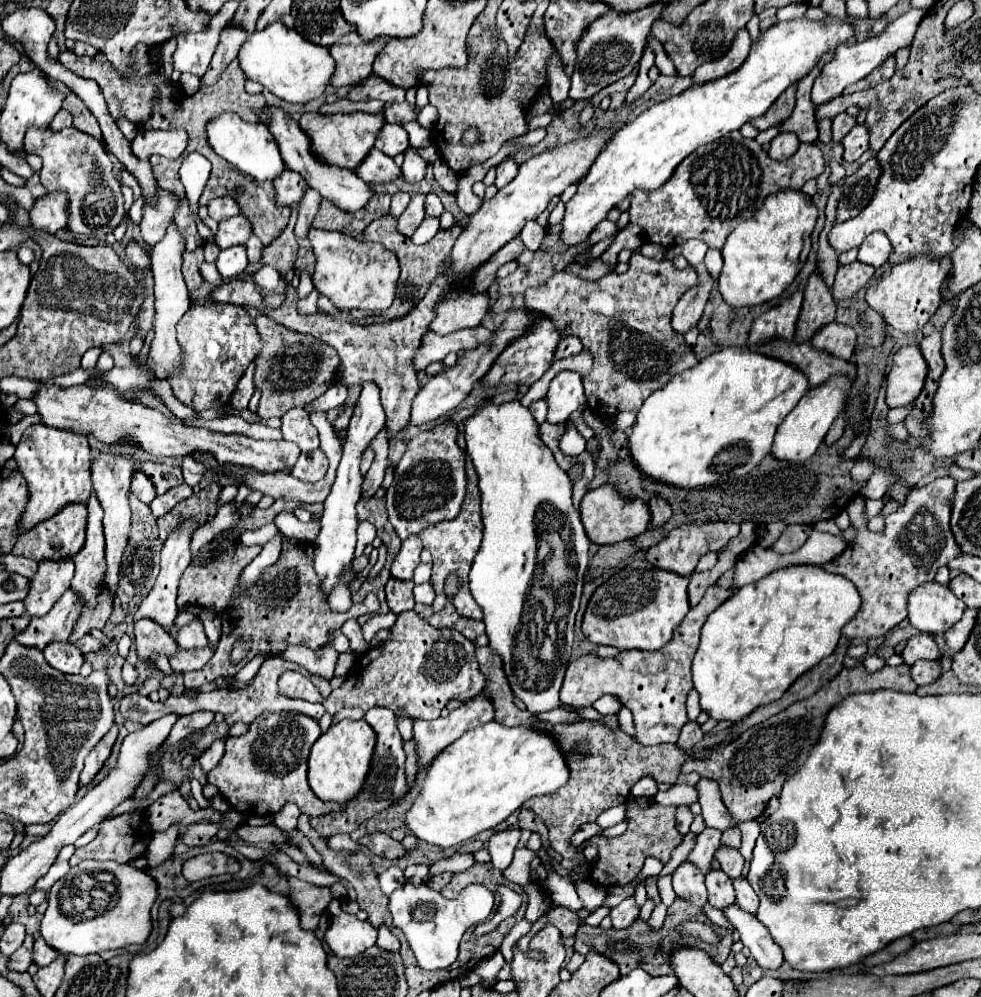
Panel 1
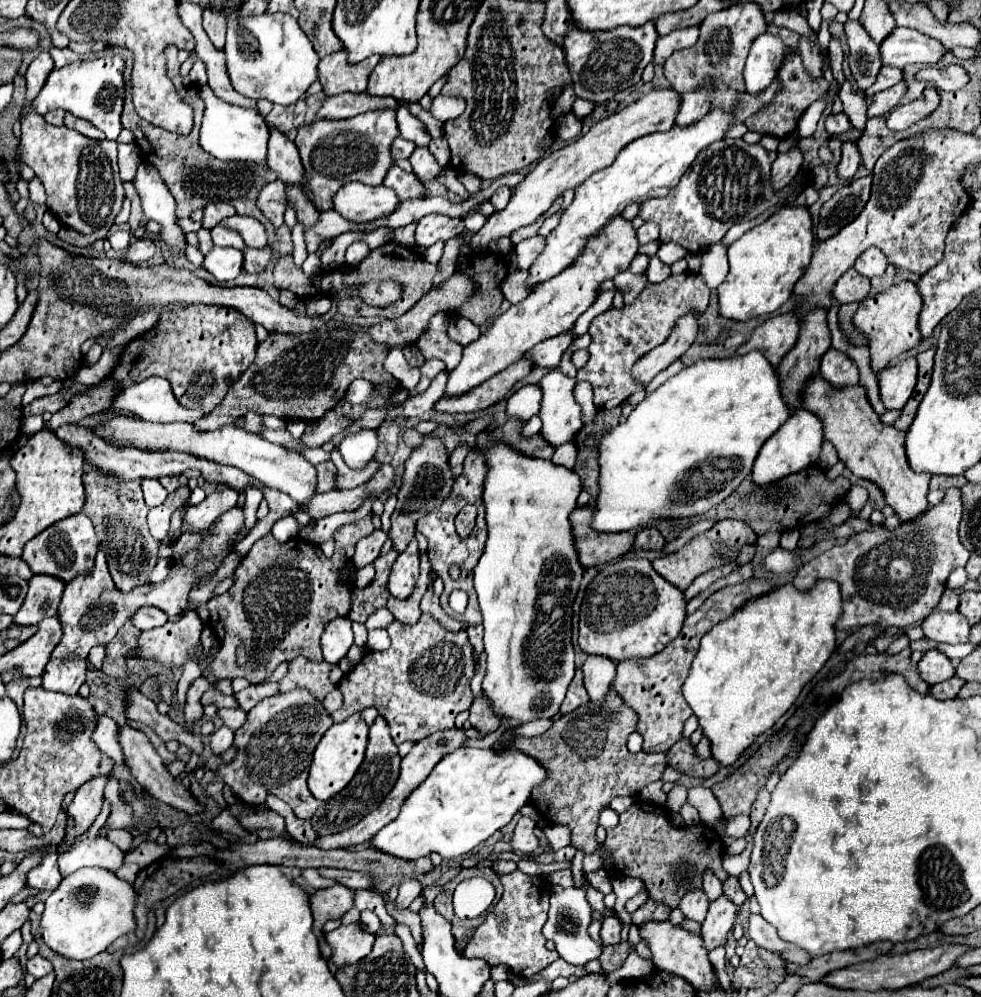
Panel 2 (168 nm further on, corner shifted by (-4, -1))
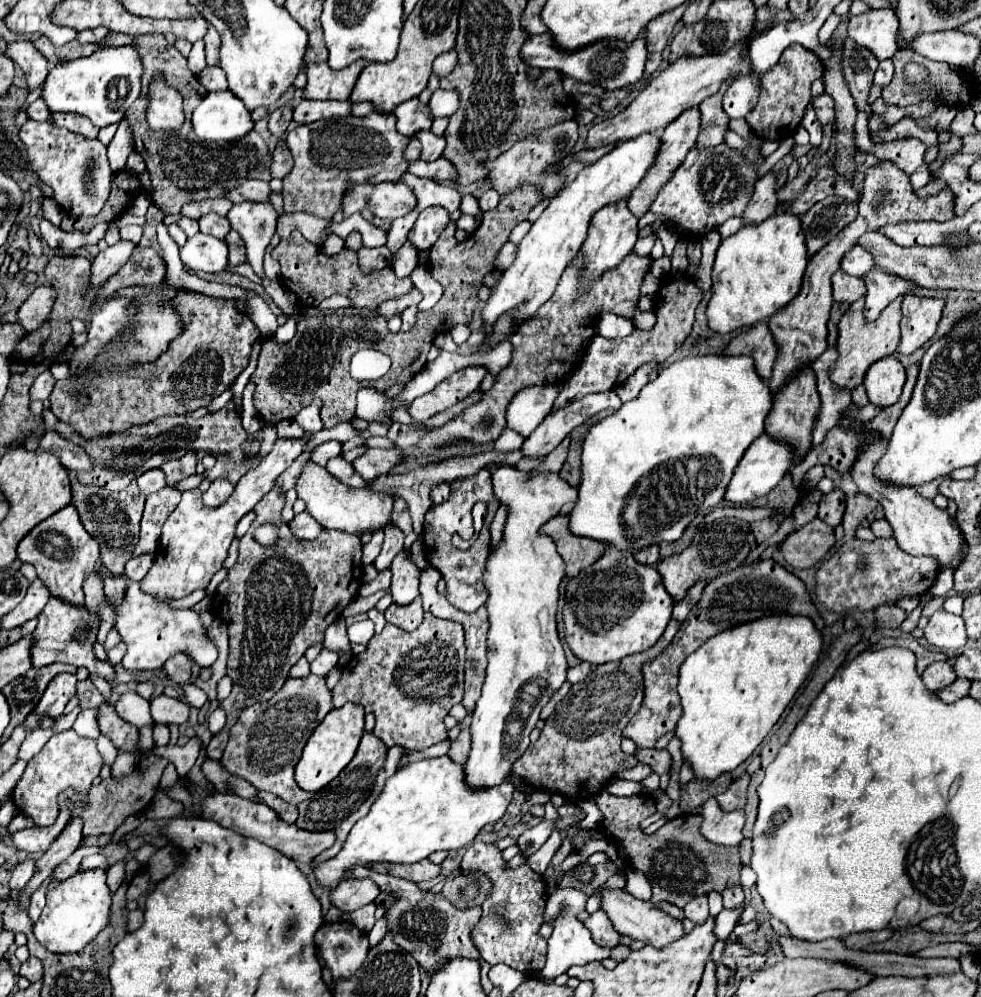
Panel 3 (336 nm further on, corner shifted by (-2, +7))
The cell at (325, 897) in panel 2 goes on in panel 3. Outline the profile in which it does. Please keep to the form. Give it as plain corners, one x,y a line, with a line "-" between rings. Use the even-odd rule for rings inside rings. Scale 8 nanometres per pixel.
345,879
331,891
331,903
341,911
355,911
367,903
373,903
379,895
379,887
373,879

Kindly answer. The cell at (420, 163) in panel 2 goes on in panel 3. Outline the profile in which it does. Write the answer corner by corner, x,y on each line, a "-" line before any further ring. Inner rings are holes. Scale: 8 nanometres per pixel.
419,131
419,133
415,133
415,137
423,145
423,149
421,149
421,159
423,161
435,161
435,159
441,157
441,153
445,149
445,137
435,135
431,131

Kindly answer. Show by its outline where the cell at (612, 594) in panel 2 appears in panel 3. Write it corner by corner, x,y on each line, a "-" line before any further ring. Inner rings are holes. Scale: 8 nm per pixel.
607,547
605,553
589,567
585,567
577,577
569,579
565,585
565,605
563,605
563,625
565,641
579,661
591,665
601,665
607,661
619,661
627,655
647,651
663,635
673,611
673,599
665,591
661,575
657,569
641,565
631,553
621,553
615,547

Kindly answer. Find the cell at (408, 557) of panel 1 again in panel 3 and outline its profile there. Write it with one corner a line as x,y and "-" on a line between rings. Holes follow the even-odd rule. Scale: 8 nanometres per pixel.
401,551
393,565
393,579
391,579
391,595
395,605
409,605
419,595
419,575
421,571
409,561
409,551

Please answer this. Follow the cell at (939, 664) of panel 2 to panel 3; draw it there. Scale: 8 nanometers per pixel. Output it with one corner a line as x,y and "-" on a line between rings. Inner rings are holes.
939,661
939,663
933,663
925,669
923,673
923,683
927,685
929,691
937,693
941,691
943,687
949,687
953,681
957,679
953,667
947,663
947,661

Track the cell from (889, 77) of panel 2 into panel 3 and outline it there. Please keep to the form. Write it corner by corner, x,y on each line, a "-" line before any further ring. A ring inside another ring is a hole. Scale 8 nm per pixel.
885,59
879,63
879,69
875,73
875,85
885,87
885,85
889,85
891,79
893,79
893,61

